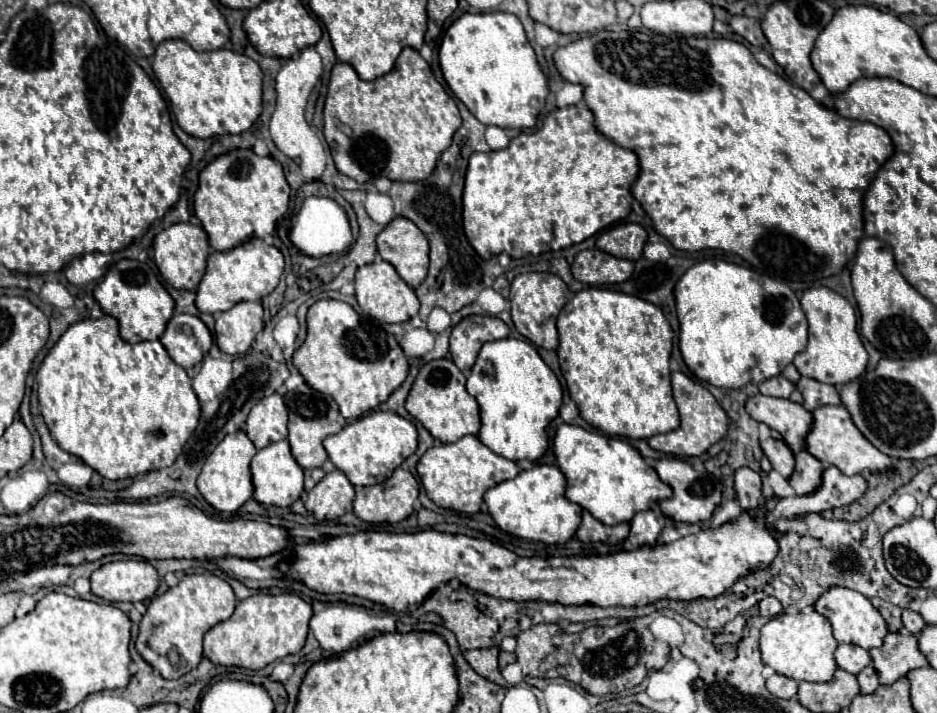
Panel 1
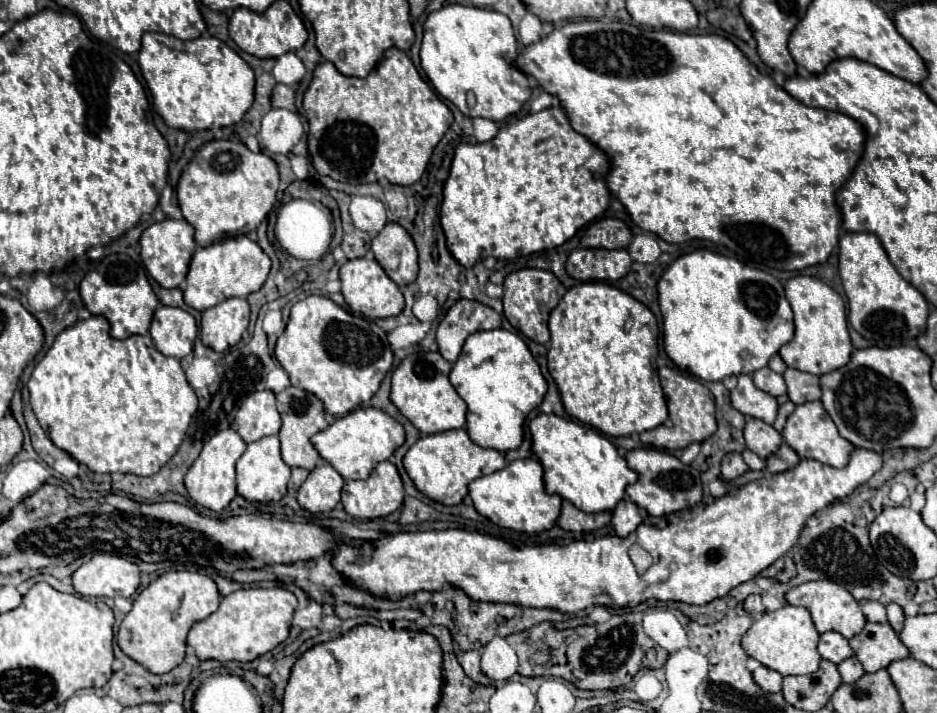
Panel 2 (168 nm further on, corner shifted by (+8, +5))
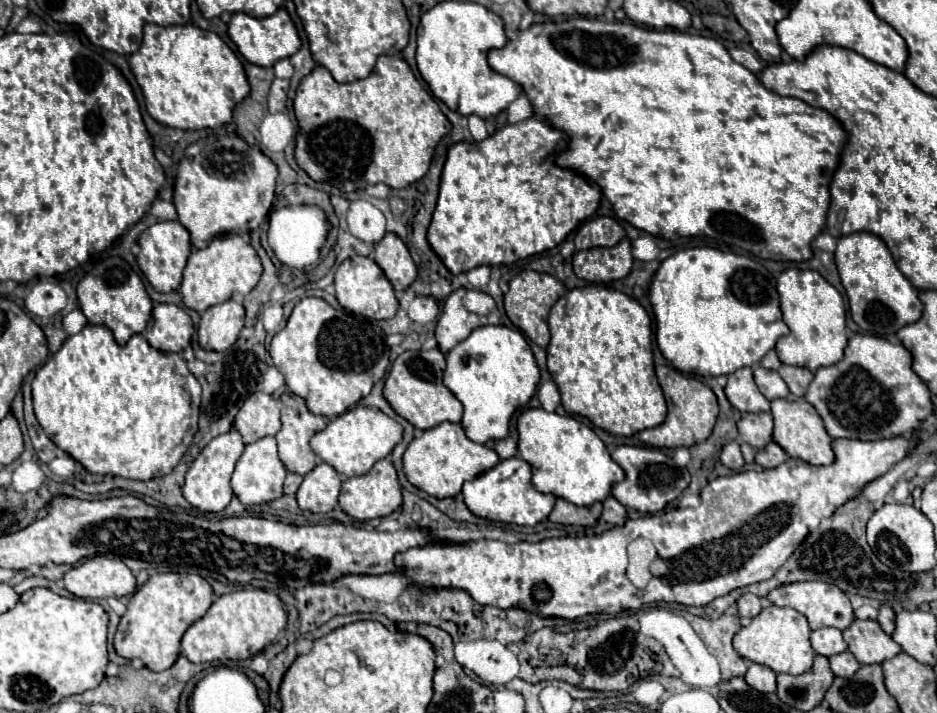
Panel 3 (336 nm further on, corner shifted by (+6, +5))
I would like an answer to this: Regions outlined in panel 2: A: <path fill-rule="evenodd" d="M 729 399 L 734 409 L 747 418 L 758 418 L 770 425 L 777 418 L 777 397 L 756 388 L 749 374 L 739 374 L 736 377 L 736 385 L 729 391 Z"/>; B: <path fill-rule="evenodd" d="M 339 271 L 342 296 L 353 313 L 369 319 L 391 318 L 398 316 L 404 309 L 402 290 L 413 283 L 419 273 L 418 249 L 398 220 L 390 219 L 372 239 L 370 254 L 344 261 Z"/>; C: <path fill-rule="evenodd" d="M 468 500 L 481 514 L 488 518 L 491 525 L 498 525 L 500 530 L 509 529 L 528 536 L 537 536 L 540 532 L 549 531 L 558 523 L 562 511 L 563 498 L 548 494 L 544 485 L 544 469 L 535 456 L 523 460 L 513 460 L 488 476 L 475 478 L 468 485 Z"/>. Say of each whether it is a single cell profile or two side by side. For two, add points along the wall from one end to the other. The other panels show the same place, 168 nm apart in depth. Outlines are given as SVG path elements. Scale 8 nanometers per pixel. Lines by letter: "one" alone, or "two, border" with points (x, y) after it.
A: one
B: two, border (370, 254), (383, 271), (402, 289)
C: one

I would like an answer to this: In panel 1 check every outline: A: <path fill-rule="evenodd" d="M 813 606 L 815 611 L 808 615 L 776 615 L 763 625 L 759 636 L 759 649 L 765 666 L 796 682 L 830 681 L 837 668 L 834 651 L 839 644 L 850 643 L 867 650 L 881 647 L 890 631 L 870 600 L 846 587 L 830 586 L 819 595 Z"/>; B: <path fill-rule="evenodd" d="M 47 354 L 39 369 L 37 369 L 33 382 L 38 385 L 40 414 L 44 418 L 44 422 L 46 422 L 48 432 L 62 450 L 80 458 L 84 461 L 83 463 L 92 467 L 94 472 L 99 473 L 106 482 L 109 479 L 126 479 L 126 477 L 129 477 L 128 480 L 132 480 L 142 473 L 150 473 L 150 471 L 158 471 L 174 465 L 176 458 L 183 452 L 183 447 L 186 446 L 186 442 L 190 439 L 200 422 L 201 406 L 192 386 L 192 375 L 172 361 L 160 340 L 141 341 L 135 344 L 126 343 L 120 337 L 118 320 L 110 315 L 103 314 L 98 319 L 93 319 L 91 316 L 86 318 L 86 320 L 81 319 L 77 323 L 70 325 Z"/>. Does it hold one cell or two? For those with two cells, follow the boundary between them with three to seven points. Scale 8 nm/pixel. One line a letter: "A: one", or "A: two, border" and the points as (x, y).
A: two, border (815, 611), (830, 623), (833, 637), (839, 643)
B: one

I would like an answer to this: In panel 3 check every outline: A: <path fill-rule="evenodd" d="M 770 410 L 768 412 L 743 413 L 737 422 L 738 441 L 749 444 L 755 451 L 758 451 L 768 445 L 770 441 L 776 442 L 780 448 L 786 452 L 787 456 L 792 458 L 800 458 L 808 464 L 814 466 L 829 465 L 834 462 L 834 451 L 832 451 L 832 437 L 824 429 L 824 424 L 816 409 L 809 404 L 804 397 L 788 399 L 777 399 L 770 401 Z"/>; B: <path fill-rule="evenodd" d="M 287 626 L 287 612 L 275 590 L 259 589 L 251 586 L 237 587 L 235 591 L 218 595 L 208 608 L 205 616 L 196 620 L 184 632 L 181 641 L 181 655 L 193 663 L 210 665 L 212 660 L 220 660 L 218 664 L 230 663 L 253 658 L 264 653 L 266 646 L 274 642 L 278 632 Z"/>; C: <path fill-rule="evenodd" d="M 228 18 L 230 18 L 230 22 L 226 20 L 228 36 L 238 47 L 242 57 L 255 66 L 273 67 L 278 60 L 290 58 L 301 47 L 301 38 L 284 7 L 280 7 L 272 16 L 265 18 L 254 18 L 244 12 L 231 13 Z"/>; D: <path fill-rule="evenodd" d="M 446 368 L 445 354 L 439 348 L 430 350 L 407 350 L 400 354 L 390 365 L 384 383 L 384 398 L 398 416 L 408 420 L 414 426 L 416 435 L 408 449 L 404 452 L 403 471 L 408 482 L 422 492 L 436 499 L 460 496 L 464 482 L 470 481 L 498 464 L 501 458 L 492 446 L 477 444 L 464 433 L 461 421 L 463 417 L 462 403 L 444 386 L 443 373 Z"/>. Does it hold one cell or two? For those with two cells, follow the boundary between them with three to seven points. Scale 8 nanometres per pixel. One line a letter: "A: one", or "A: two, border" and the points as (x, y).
A: two, border (768, 411), (771, 413), (773, 422), (772, 440)
B: one
C: one
D: two, border (460, 423), (442, 421), (418, 432)

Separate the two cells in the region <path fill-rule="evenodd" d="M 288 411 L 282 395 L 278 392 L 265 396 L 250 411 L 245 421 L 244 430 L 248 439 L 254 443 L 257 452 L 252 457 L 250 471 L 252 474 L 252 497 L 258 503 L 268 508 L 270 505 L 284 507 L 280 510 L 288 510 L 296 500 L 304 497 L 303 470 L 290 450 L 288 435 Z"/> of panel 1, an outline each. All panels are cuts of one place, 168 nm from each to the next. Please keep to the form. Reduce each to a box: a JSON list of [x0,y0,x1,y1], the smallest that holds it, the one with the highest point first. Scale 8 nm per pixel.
[[244,392,288,450],[250,439,304,510]]

